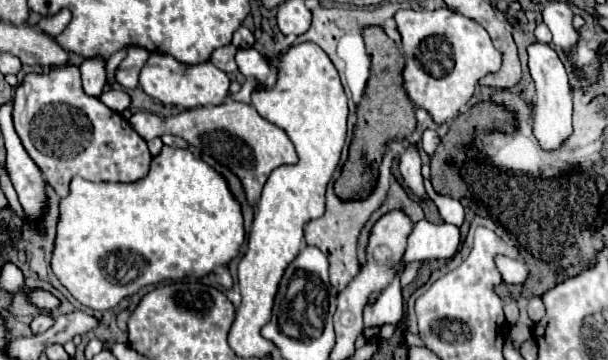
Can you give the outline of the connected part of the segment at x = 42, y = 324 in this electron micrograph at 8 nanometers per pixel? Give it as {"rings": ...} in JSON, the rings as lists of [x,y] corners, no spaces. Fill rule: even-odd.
{"rings":[[[43,314],[41,316],[35,316],[33,322],[31,322],[33,334],[41,334],[41,332],[45,332],[51,326],[53,326],[53,318],[51,316],[43,316]]]}

